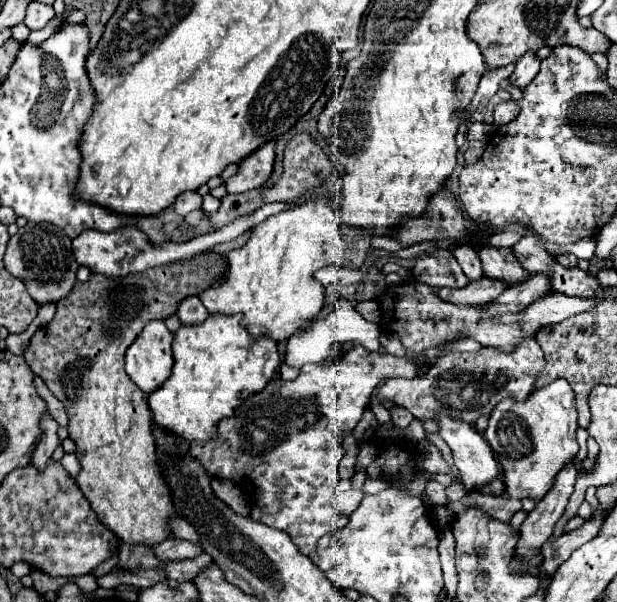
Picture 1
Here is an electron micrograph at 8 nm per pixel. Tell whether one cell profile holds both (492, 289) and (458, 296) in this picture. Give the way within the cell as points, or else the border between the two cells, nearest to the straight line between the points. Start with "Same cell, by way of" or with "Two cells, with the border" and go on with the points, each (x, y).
Same cell, by way of (475, 296)

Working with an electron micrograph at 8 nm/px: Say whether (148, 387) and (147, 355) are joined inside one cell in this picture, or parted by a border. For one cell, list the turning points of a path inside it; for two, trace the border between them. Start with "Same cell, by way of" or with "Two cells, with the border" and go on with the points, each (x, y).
Same cell, by way of (143, 362)

